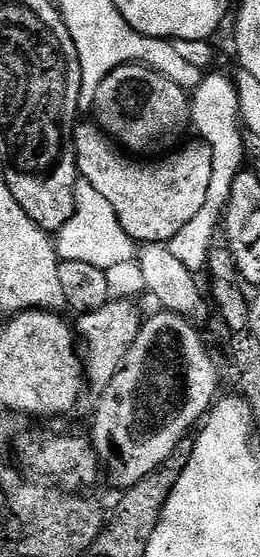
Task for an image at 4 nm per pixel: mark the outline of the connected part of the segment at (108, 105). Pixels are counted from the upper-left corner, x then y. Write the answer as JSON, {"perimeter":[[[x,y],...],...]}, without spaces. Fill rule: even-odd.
{"perimeter":[[[127,64],[110,73],[106,82],[98,86],[92,112],[95,123],[117,145],[132,154],[167,153],[185,139],[184,131],[190,128],[189,93],[170,82],[170,78],[158,74],[153,68],[145,68],[143,64]]]}

